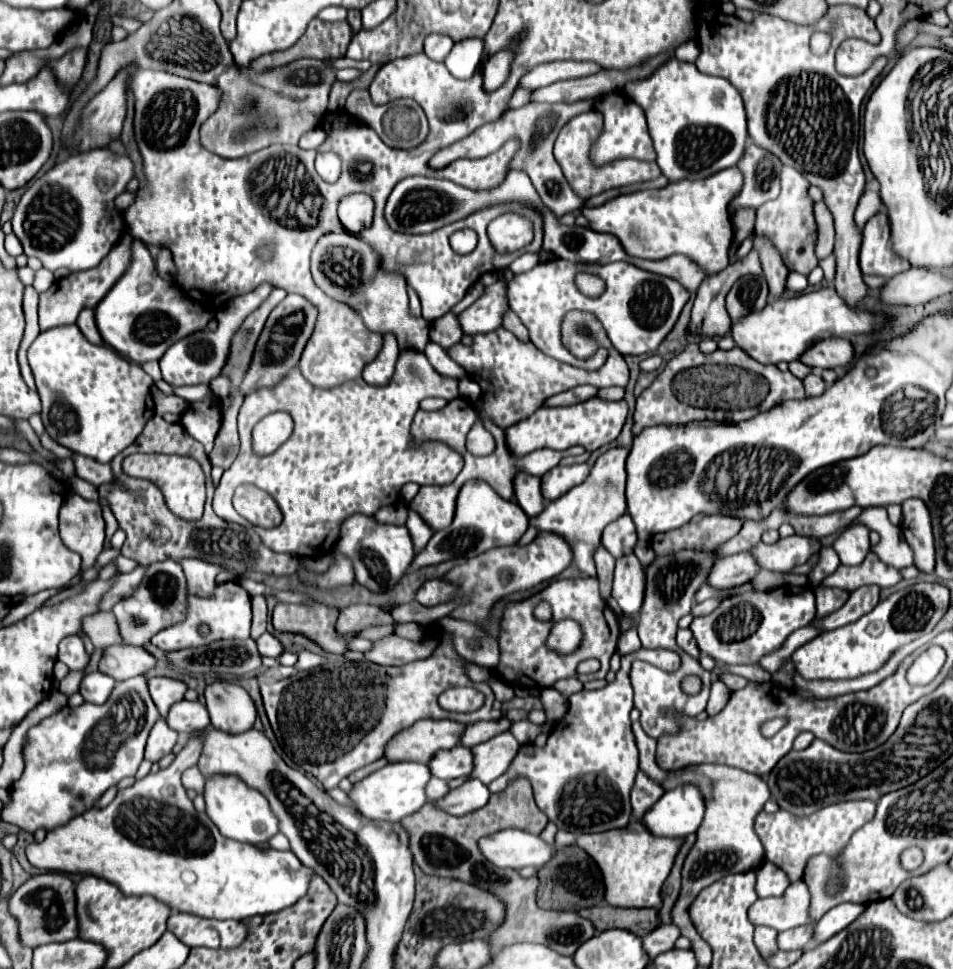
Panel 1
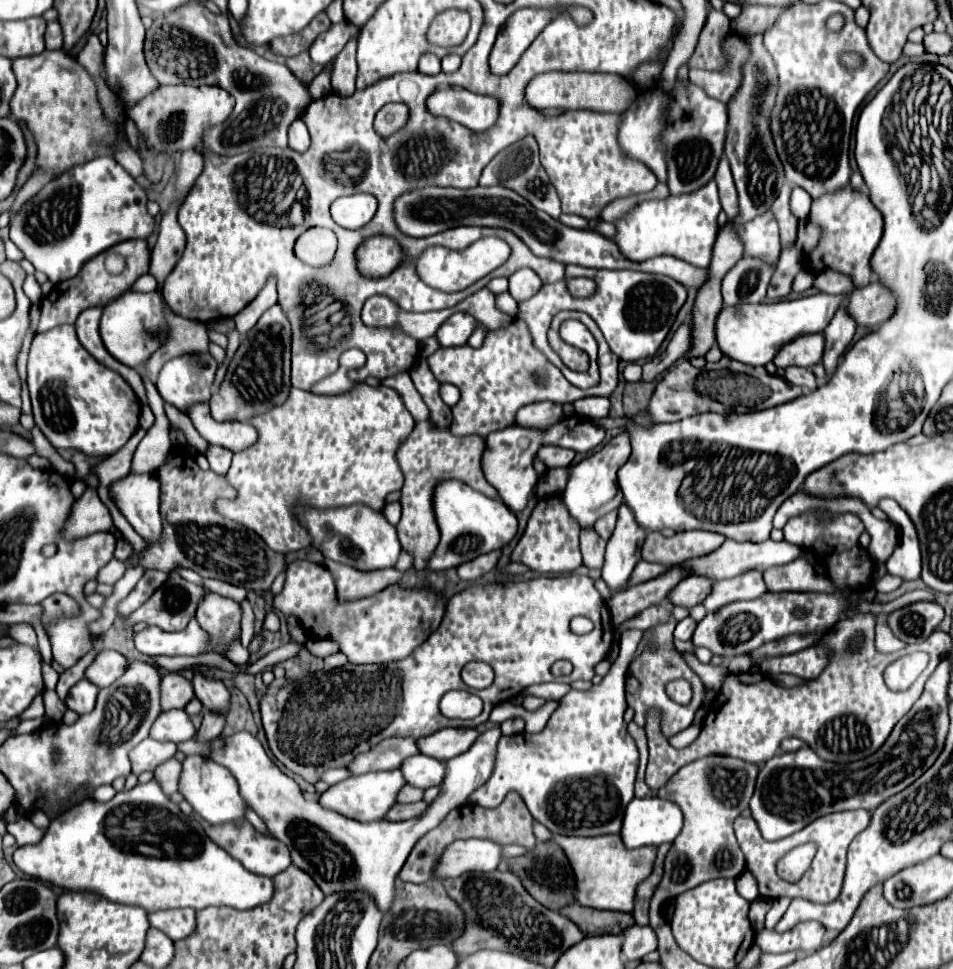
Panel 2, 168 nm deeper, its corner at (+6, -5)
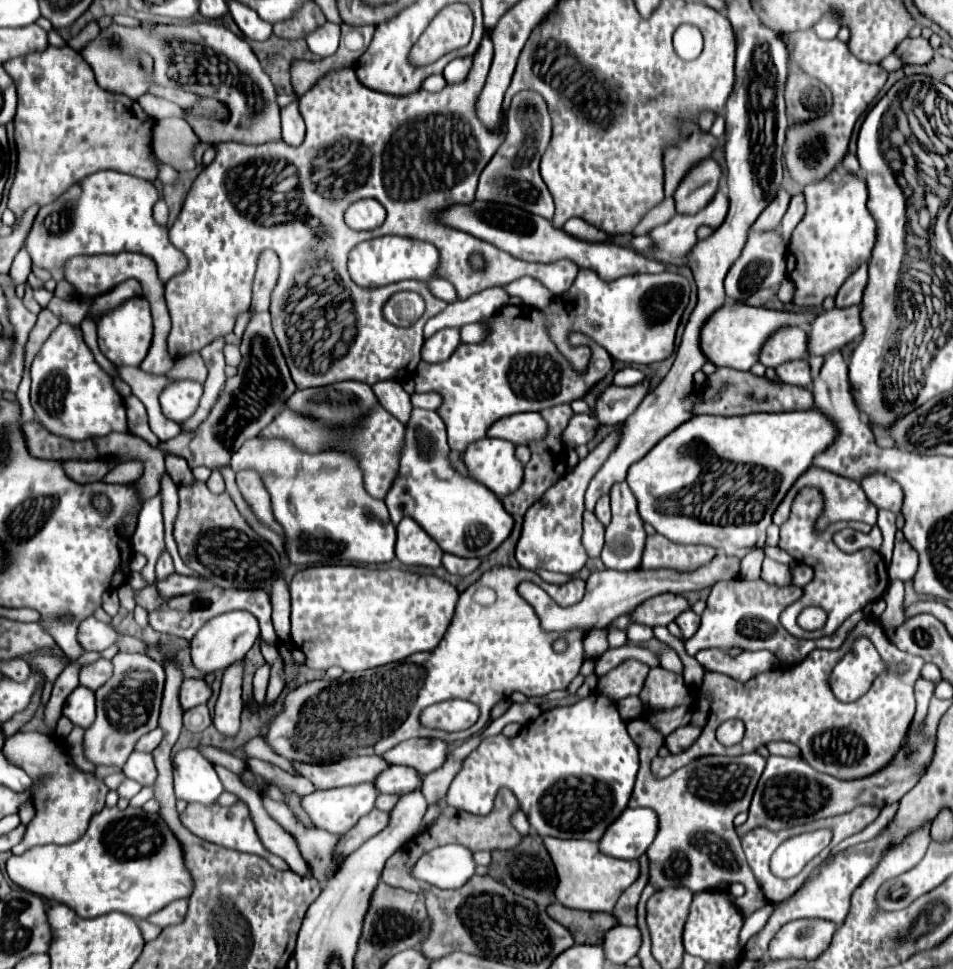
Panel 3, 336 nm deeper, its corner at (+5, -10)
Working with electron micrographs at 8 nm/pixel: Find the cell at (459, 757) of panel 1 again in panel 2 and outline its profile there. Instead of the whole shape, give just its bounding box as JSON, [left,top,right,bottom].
[400,755,444,789]

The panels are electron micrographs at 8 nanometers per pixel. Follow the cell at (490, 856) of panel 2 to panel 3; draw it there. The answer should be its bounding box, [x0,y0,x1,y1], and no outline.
[413,844,475,888]

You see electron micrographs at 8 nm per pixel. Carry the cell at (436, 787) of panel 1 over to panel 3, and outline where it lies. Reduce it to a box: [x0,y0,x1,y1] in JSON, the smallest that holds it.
[377,794,401,812]

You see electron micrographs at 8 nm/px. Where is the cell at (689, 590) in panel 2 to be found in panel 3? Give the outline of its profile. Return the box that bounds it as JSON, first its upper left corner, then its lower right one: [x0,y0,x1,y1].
[633,594,691,626]

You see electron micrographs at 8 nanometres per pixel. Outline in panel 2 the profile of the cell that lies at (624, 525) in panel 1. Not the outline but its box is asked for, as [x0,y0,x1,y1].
[594,511,616,539]

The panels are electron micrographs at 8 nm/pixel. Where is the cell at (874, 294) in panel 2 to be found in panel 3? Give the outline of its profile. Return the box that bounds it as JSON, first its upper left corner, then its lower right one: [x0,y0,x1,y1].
[809,306,865,356]

